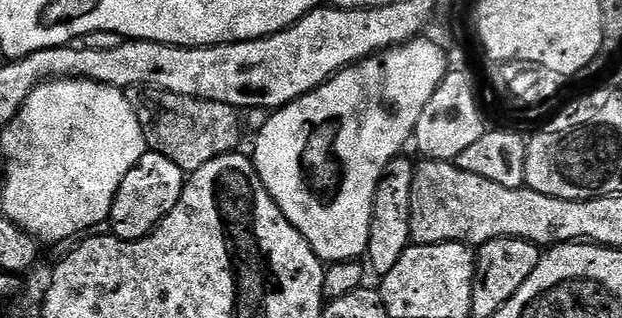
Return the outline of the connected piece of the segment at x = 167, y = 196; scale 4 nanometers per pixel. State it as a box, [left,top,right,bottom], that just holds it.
[108,152,186,242]

